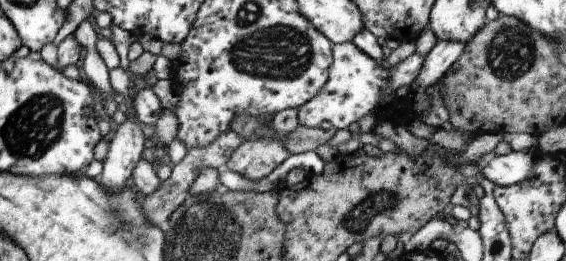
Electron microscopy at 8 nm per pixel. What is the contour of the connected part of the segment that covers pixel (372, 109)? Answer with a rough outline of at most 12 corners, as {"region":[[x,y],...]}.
{"region":[[352,42],[331,45],[298,126],[351,129],[366,114],[408,124],[409,97],[380,104],[388,69]]}

